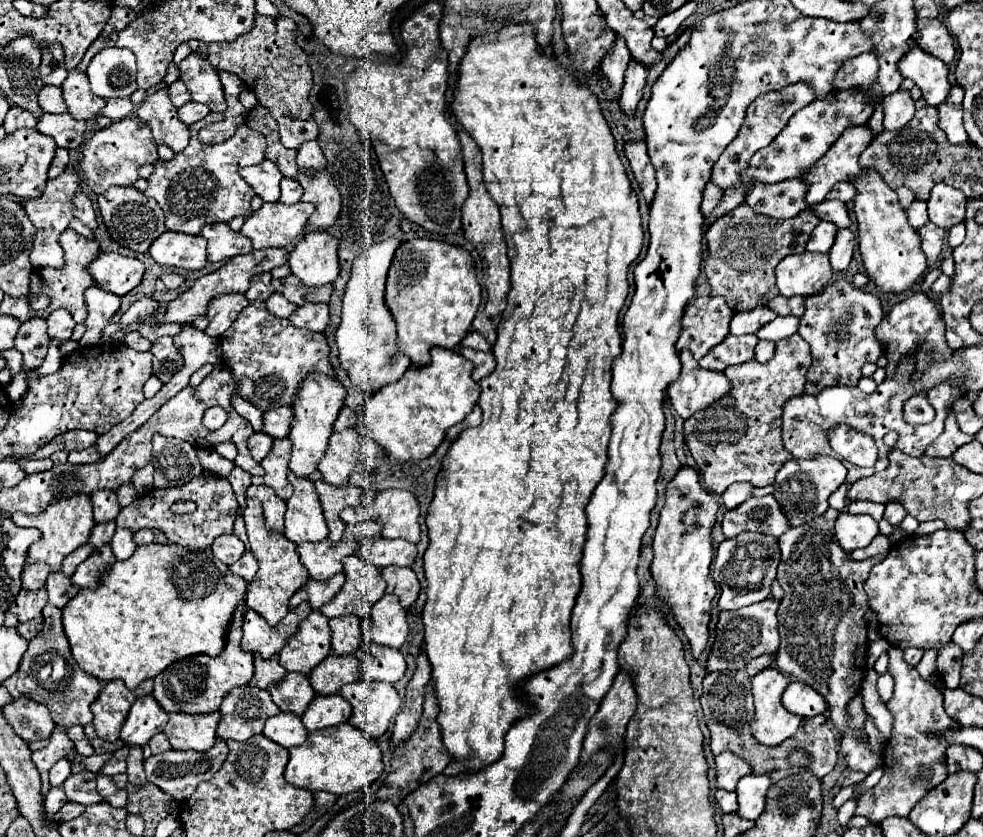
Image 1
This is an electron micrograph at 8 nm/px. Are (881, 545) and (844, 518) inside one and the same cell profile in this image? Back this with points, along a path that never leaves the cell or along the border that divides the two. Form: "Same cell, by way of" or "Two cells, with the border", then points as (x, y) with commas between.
Two cells, with the border (848, 553), (869, 546), (872, 543), (872, 540), (874, 538), (877, 538), (877, 535), (879, 533)

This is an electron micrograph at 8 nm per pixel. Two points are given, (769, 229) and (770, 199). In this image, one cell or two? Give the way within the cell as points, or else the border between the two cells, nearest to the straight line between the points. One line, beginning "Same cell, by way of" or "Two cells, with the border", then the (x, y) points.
Two cells, with the border (745, 203), (748, 203), (748, 206), (758, 214), (763, 214), (776, 220), (795, 218), (802, 210), (807, 210), (809, 207)

